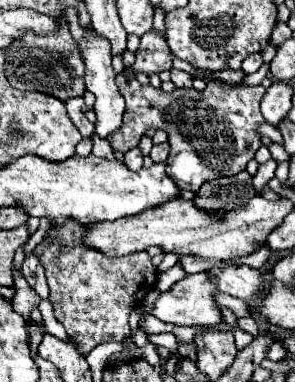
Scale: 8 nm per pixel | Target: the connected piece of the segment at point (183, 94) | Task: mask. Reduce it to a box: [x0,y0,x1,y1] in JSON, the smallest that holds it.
[107,74,265,192]

